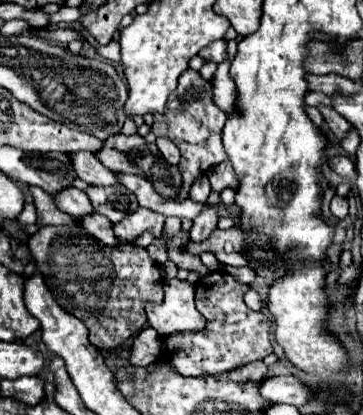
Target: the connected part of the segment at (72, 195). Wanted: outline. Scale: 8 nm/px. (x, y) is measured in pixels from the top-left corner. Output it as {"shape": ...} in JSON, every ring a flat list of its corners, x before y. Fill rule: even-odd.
{"shape":[[73,187,63,189,63,193,55,195,55,203,61,211,69,213,75,219,83,219,83,217,93,213,93,205,91,205,87,193,79,191,79,189,73,189]]}

